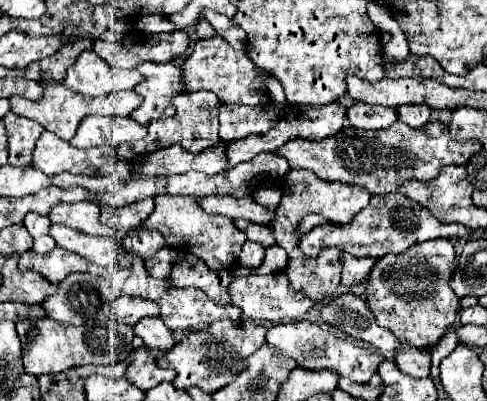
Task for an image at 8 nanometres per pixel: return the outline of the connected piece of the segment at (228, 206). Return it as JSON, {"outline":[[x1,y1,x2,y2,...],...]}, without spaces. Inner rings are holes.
{"outline":[[204,196,198,200,202,210,208,214,220,214,228,218,244,218,256,224,270,224,274,220,274,212,266,206,254,202,252,196,232,198,232,196]]}

